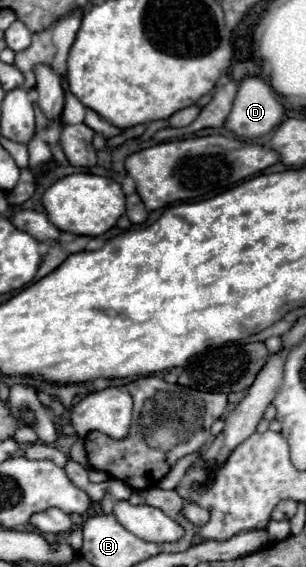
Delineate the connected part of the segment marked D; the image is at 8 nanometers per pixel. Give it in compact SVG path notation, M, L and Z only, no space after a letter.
M246 77L226 119L226 127L242 137L262 137L284 117L284 107L274 89L260 77Z

